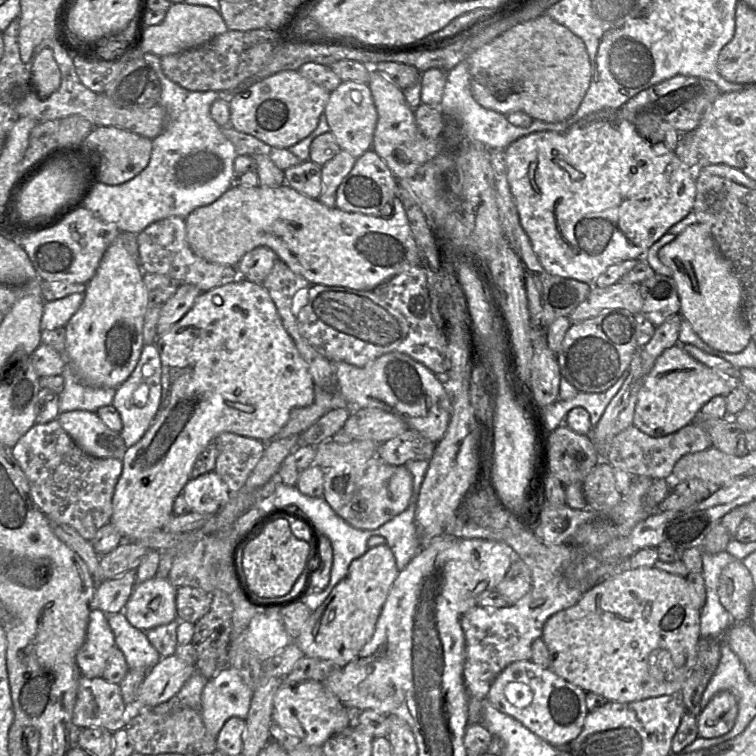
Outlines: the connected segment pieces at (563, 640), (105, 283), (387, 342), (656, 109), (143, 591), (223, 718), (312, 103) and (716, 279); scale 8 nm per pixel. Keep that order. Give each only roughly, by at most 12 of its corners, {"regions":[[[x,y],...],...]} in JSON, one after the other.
{"regions":[[[622,569],[552,615],[550,669],[623,703],[696,663],[686,578]],[[120,234],[65,326],[79,379],[117,388],[144,347],[147,290]],[[421,265],[372,290],[311,285],[293,312],[331,362],[451,367]],[[677,75],[621,107],[693,132],[721,94],[710,80]],[[167,578],[135,585],[122,612],[142,631],[177,618]],[[221,668],[201,694],[200,714],[217,738],[231,717],[246,720],[253,690]],[[285,70],[231,94],[231,126],[277,148],[308,137],[331,92]],[[708,226],[658,251],[680,315],[710,347],[751,340],[744,291]]]}

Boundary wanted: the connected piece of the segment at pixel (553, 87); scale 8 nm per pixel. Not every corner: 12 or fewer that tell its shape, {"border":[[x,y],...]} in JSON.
{"border":[[547,14],[466,61],[478,104],[546,123],[591,80],[583,41]]}

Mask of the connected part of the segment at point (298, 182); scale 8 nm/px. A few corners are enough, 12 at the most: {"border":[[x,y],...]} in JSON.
{"border":[[310,160],[285,170],[288,186],[312,199],[321,167]]}

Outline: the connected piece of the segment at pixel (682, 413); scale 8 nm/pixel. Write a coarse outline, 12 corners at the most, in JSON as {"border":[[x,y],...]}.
{"border":[[666,349],[643,378],[633,425],[663,437],[734,382]]}

